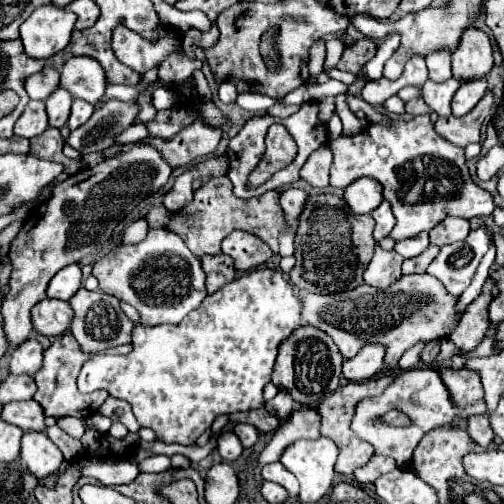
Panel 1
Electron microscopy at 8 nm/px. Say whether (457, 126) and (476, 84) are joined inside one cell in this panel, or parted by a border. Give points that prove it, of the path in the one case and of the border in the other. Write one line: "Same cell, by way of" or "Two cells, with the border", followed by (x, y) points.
Two cells, with the border (452, 114), (463, 117), (466, 113), (473, 111), (474, 107), (480, 102), (480, 99), (484, 98), (487, 92)

